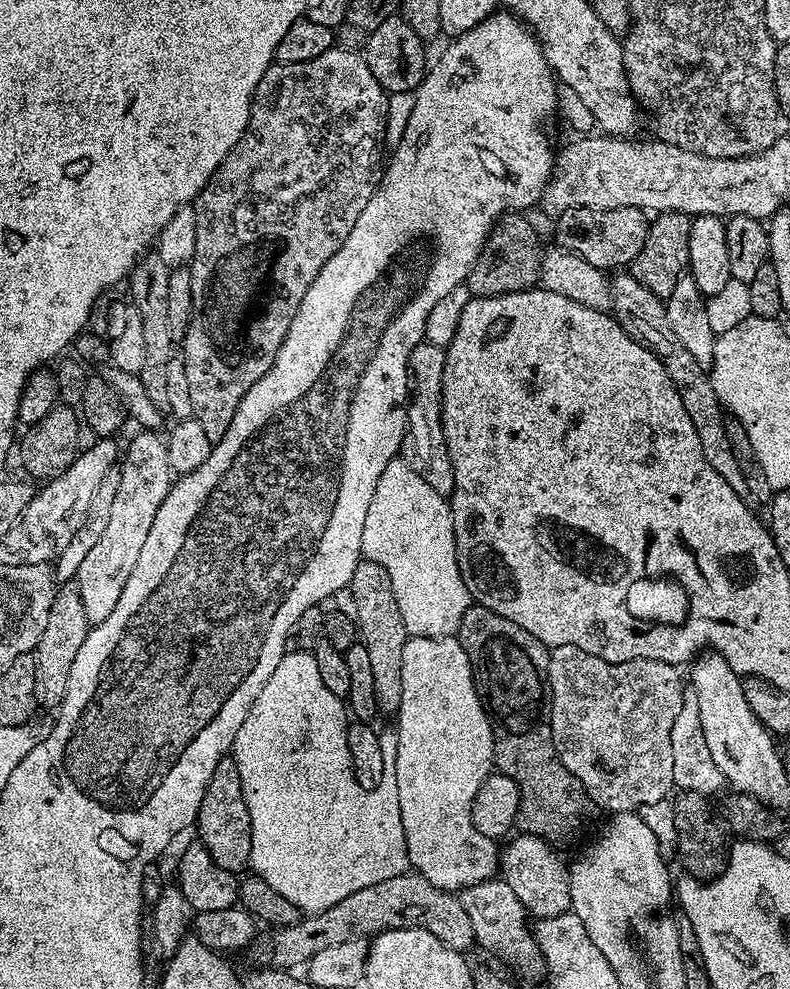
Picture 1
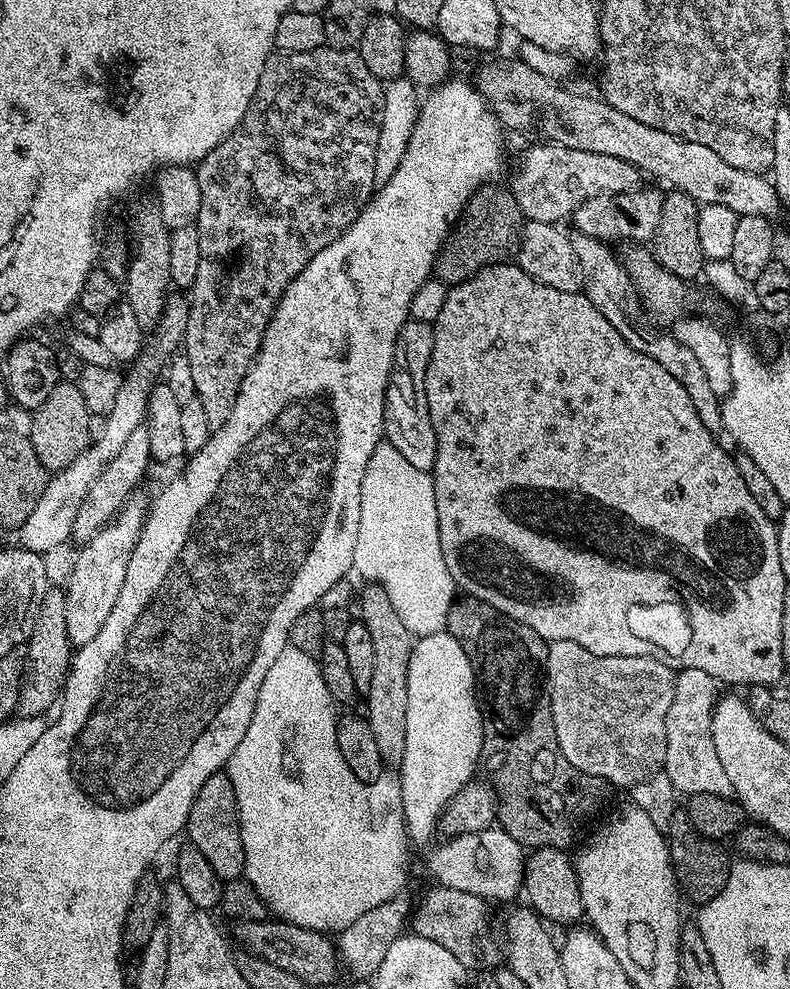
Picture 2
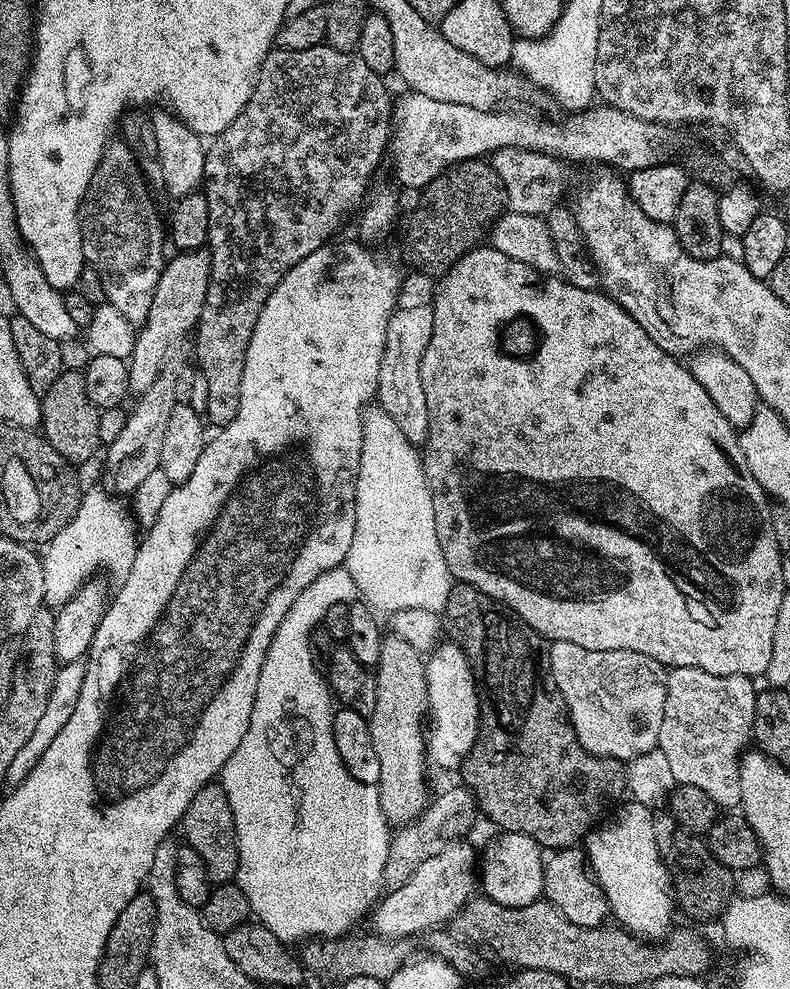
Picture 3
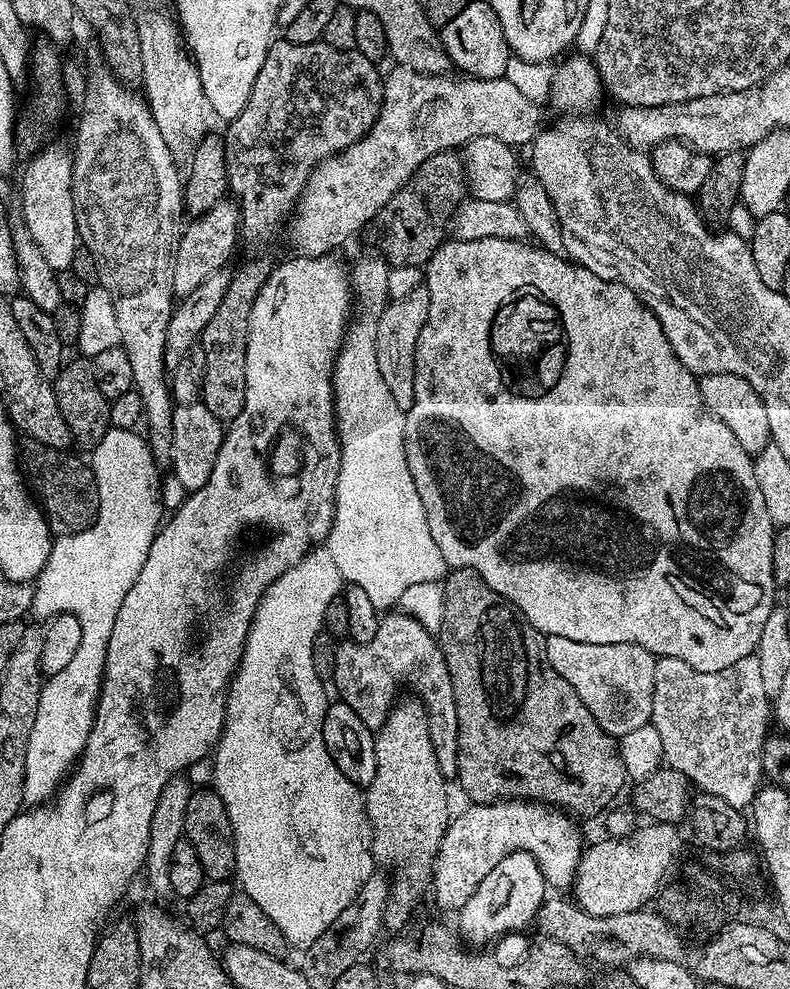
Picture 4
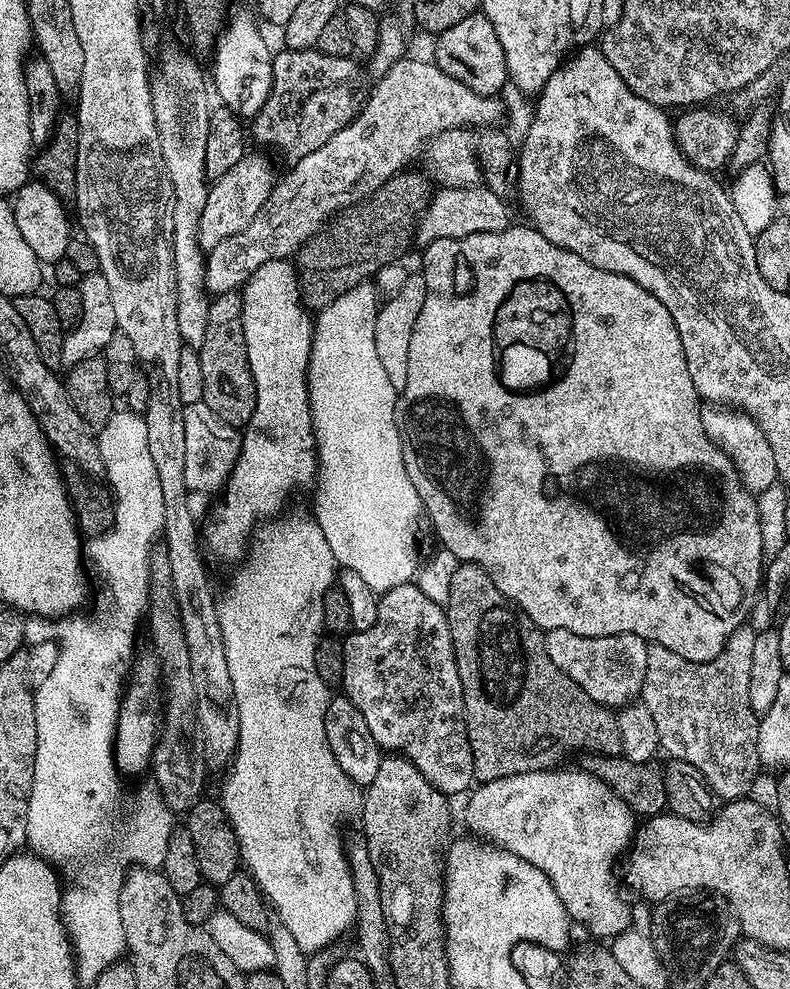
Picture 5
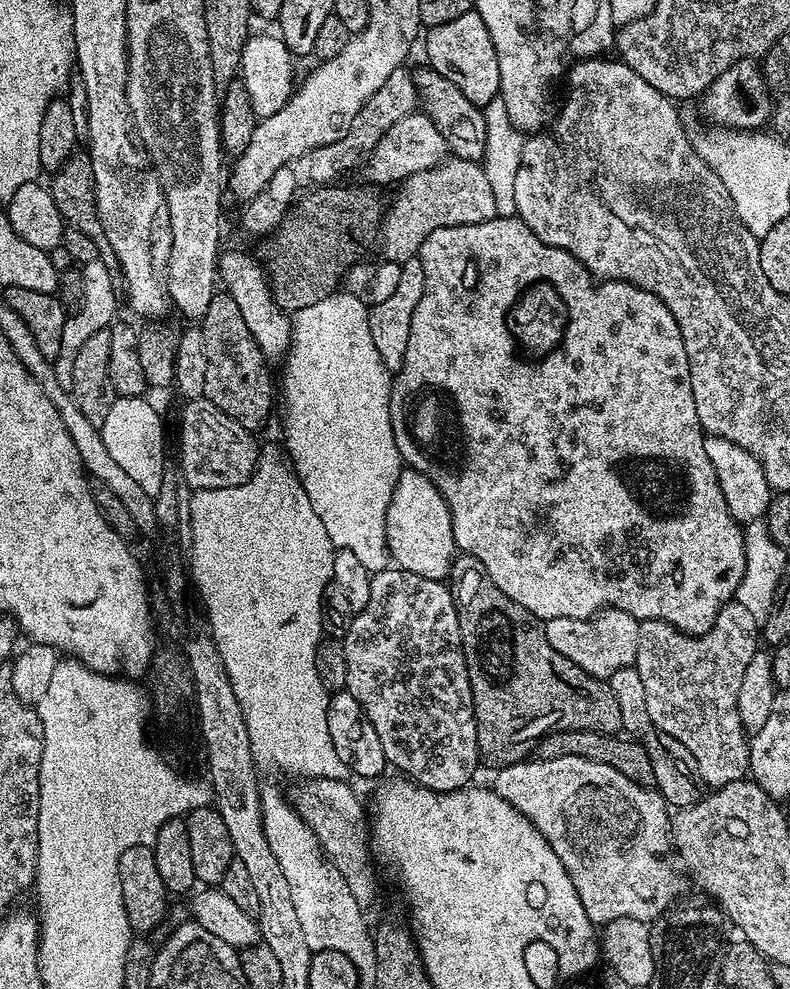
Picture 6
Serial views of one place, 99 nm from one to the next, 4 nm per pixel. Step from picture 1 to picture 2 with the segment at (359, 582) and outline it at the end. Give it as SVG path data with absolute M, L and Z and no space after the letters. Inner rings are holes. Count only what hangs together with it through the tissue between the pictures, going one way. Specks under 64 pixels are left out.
M368 582L363 587L358 620L366 626L366 630L370 630L370 639L374 642L374 675L366 693L366 719L385 765L396 766L406 750L406 682L414 637L410 630L406 630L402 618L398 618L398 610L394 610L386 590L382 590L380 584Z

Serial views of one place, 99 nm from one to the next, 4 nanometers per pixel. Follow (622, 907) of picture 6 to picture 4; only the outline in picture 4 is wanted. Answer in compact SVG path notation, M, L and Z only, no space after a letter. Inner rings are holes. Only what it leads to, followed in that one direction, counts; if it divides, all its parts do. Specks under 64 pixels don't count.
M515 798L510 800L497 800L494 804L472 804L468 806L461 816L453 815L448 821L448 829L444 832L444 837L440 843L440 849L436 855L435 861L432 865L432 879L430 881L430 896L436 899L436 904L440 908L445 908L446 911L455 913L457 910L466 906L466 902L470 902L470 898L474 894L474 890L478 890L478 886L482 886L482 878L486 878L486 874L490 874L490 870L494 870L494 866L498 866L498 862L502 862L502 858L509 856L511 852L528 852L538 862L540 873L544 876L545 885L552 890L564 890L560 888L571 889L576 883L576 871L580 865L580 853L586 847L586 840L580 837L580 828L576 824L577 821L573 819L567 811L561 810L555 806L533 802L531 800L517 800Z

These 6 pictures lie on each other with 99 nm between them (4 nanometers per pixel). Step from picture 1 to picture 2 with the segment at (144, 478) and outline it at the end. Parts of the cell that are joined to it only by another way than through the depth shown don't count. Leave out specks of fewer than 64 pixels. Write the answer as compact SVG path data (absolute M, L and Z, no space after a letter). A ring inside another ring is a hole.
M134 494L120 508L120 513L102 531L83 545L72 564L72 573L66 583L66 634L76 648L86 646L94 634L106 626L118 594L122 594L122 582L126 582L126 566L130 566L130 554L140 533L144 531L144 519L148 517L149 497Z

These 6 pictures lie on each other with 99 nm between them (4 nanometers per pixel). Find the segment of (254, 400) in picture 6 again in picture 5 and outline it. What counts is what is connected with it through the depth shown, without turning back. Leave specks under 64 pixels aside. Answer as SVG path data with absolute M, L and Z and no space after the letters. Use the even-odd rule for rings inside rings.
M233 290L215 297L206 314L206 338L198 349L202 362L202 401L222 422L234 425L237 430L248 423L254 414L256 387L250 374L250 358L246 354L246 334L242 334L242 295Z

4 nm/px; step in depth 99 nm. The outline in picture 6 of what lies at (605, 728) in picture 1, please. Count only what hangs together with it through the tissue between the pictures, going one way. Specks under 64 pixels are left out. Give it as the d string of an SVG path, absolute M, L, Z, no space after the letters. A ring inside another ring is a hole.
M606 608L589 620L578 618L550 618L543 621L544 637L558 654L562 654L574 666L586 670L597 678L609 678L615 671L636 663L638 654L638 630L640 621L617 608Z

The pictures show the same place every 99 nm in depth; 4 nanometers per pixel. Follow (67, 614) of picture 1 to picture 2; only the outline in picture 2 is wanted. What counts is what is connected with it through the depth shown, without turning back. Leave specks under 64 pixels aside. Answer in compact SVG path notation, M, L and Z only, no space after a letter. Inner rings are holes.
M49 587L42 598L42 606L38 606L38 618L34 622L34 630L26 642L28 659L24 670L24 681L20 687L19 715L24 718L36 718L48 707L61 699L64 682L68 678L68 670L72 666L74 645L66 634L66 591L63 587Z

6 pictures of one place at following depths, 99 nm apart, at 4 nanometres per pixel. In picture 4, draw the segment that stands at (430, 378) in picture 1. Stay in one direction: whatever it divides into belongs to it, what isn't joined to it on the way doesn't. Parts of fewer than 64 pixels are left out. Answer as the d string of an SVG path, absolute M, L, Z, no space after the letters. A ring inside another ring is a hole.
M422 286L406 294L406 298L388 303L378 318L378 371L382 373L394 402L398 402L398 406L405 410L414 402L414 354L418 346L418 334L422 334L422 326L426 326L426 314L430 314L430 294L427 287Z

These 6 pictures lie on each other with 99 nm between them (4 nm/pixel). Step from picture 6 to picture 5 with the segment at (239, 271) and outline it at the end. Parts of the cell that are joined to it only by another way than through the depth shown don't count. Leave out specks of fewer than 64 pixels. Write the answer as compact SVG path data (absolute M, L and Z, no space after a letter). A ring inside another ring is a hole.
M291 259L262 262L262 266L250 274L242 289L242 334L246 334L246 354L250 358L250 374L256 387L254 414L250 414L248 423L242 429L238 462L234 462L234 470L223 486L221 500L213 506L208 521L202 524L202 544L207 555L209 552L224 564L243 561L257 531L256 523L282 511L284 500L290 499L299 488L307 484L309 487L316 479L316 435L312 433L308 401L308 363L313 327L313 313L302 303L295 263Z

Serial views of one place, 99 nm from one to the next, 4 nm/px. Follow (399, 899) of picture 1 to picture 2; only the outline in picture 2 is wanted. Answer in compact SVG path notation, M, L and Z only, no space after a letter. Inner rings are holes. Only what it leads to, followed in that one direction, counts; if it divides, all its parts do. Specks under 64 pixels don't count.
M443 886L435 887L421 898L420 905L417 908L415 905L410 916L411 931L422 938L430 938L430 942L438 942L438 946L450 950L450 954L454 954L454 958L458 958L458 962L462 962L462 966L466 970L497 967L502 960L502 948L497 937L496 940L492 937L492 920L488 917L489 901L483 900L482 897L474 894L466 894L466 890L454 890Z

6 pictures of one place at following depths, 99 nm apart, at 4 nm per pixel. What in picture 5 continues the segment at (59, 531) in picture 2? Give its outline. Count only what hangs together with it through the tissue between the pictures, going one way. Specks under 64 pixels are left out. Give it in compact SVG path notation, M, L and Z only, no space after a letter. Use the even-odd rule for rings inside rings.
M245 154L238 166L226 170L222 178L211 181L206 194L206 207L202 209L202 218L198 218L198 242L201 249L214 248L220 242L226 242L230 234L246 230L246 226L254 222L258 210L262 210L266 198L270 198L273 183L274 175L272 176L272 168L268 165L267 158L252 154Z

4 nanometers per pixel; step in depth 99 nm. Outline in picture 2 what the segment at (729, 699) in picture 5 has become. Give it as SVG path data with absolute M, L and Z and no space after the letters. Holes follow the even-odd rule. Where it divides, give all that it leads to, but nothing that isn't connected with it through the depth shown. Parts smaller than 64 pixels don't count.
M682 668L676 672L674 702L670 702L670 714L666 714L666 758L663 771L676 788L677 793L718 794L732 796L730 777L726 775L722 761L718 759L712 737L712 715L718 699L718 682L706 670Z

